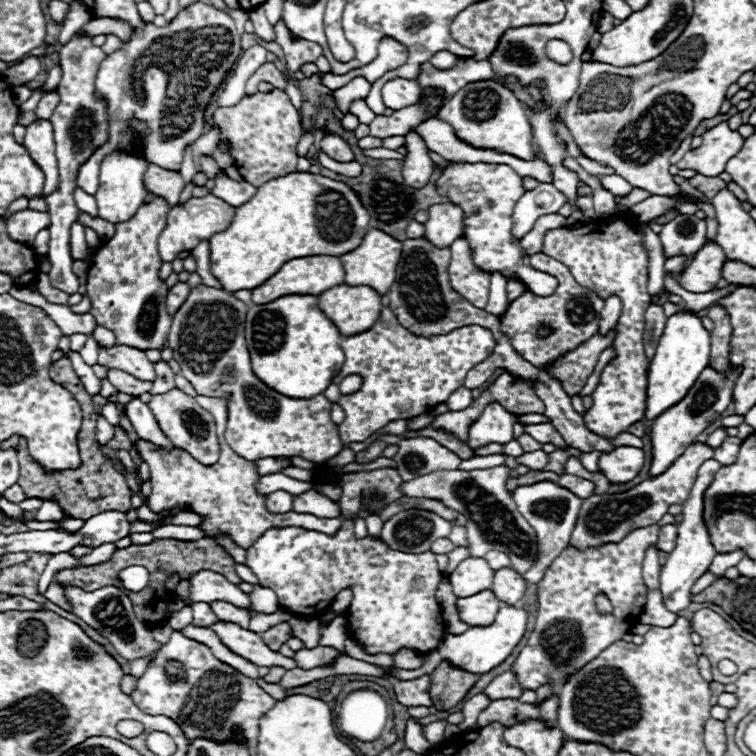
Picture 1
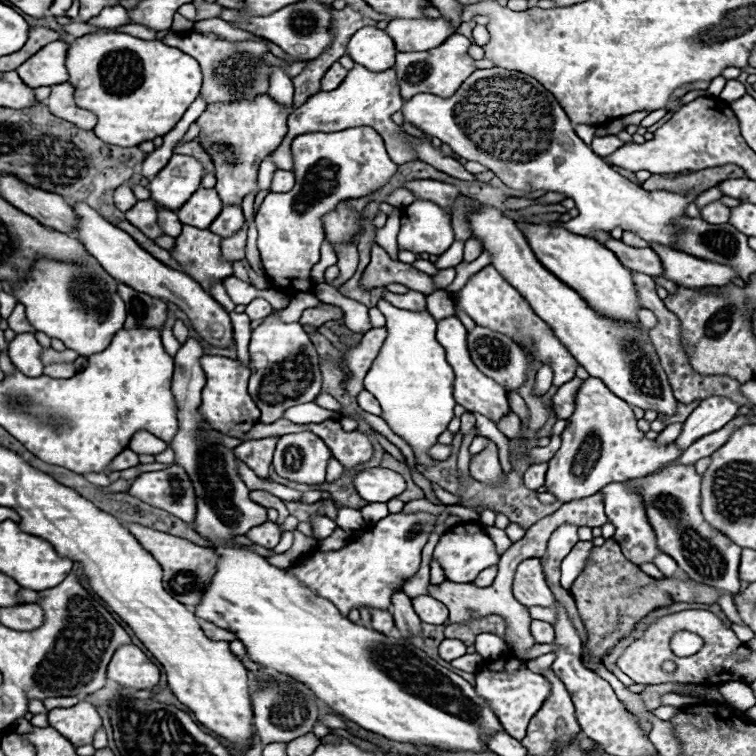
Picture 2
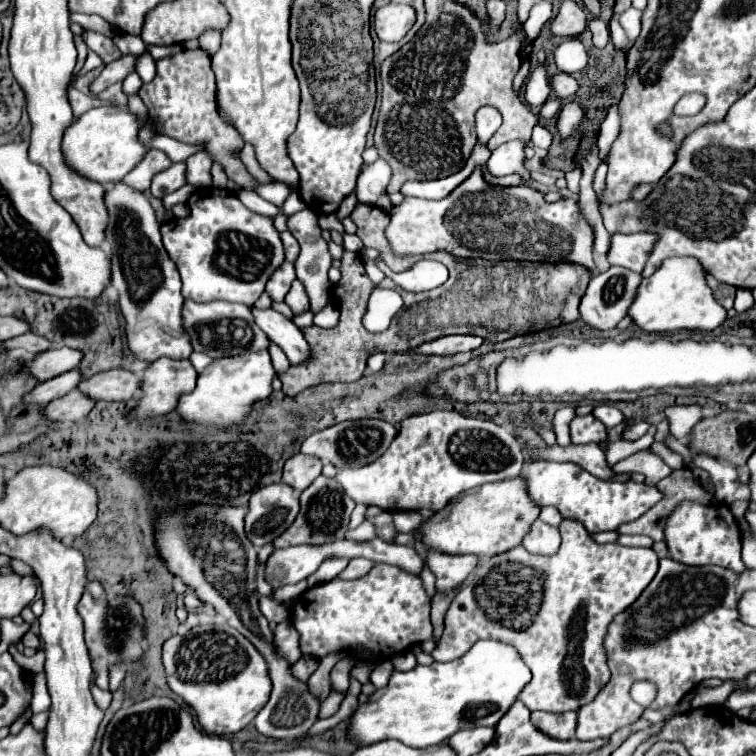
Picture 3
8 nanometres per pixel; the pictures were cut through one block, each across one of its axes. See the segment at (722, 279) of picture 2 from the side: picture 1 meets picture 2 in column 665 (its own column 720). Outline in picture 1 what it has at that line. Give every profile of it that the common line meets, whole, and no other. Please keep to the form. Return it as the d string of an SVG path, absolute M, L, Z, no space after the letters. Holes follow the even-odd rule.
M706 242L702 252L696 254L696 260L678 276L678 284L688 292L710 292L716 288L722 276L722 264L726 254L716 242Z

